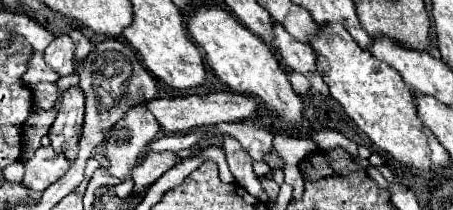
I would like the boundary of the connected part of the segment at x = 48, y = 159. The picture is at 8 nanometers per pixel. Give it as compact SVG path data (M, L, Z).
M51 148L37 150L37 154L25 164L23 186L43 192L53 182L57 182L69 170L69 162L65 156L57 156Z

